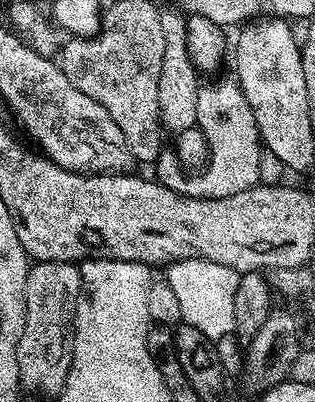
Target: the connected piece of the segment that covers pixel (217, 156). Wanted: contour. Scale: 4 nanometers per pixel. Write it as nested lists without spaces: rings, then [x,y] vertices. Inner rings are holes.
[[[230,82],[230,84],[205,84],[197,95],[197,119],[199,127],[206,136],[209,147],[209,161],[207,165],[196,174],[189,174],[182,168],[177,155],[173,150],[162,151],[155,163],[156,179],[162,184],[166,184],[171,190],[175,190],[180,196],[194,196],[204,200],[218,200],[220,196],[230,196],[239,194],[239,190],[253,188],[262,179],[261,176],[261,152],[263,156],[263,145],[259,126],[255,122],[255,114],[243,94],[240,84]]]

